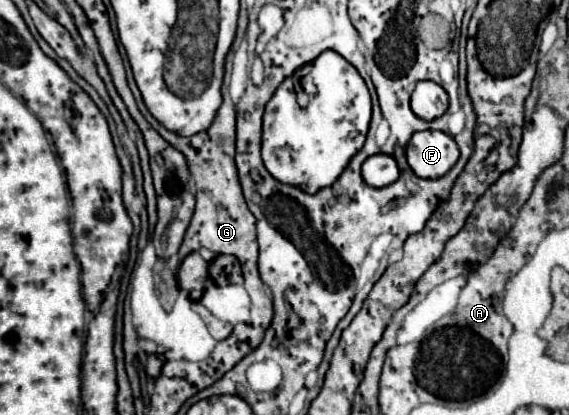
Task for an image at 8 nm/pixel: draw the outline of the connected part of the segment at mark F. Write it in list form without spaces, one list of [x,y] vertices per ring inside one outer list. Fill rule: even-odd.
[[[418,131],[406,149],[408,165],[422,179],[446,175],[458,161],[458,155],[456,141],[442,131]]]

